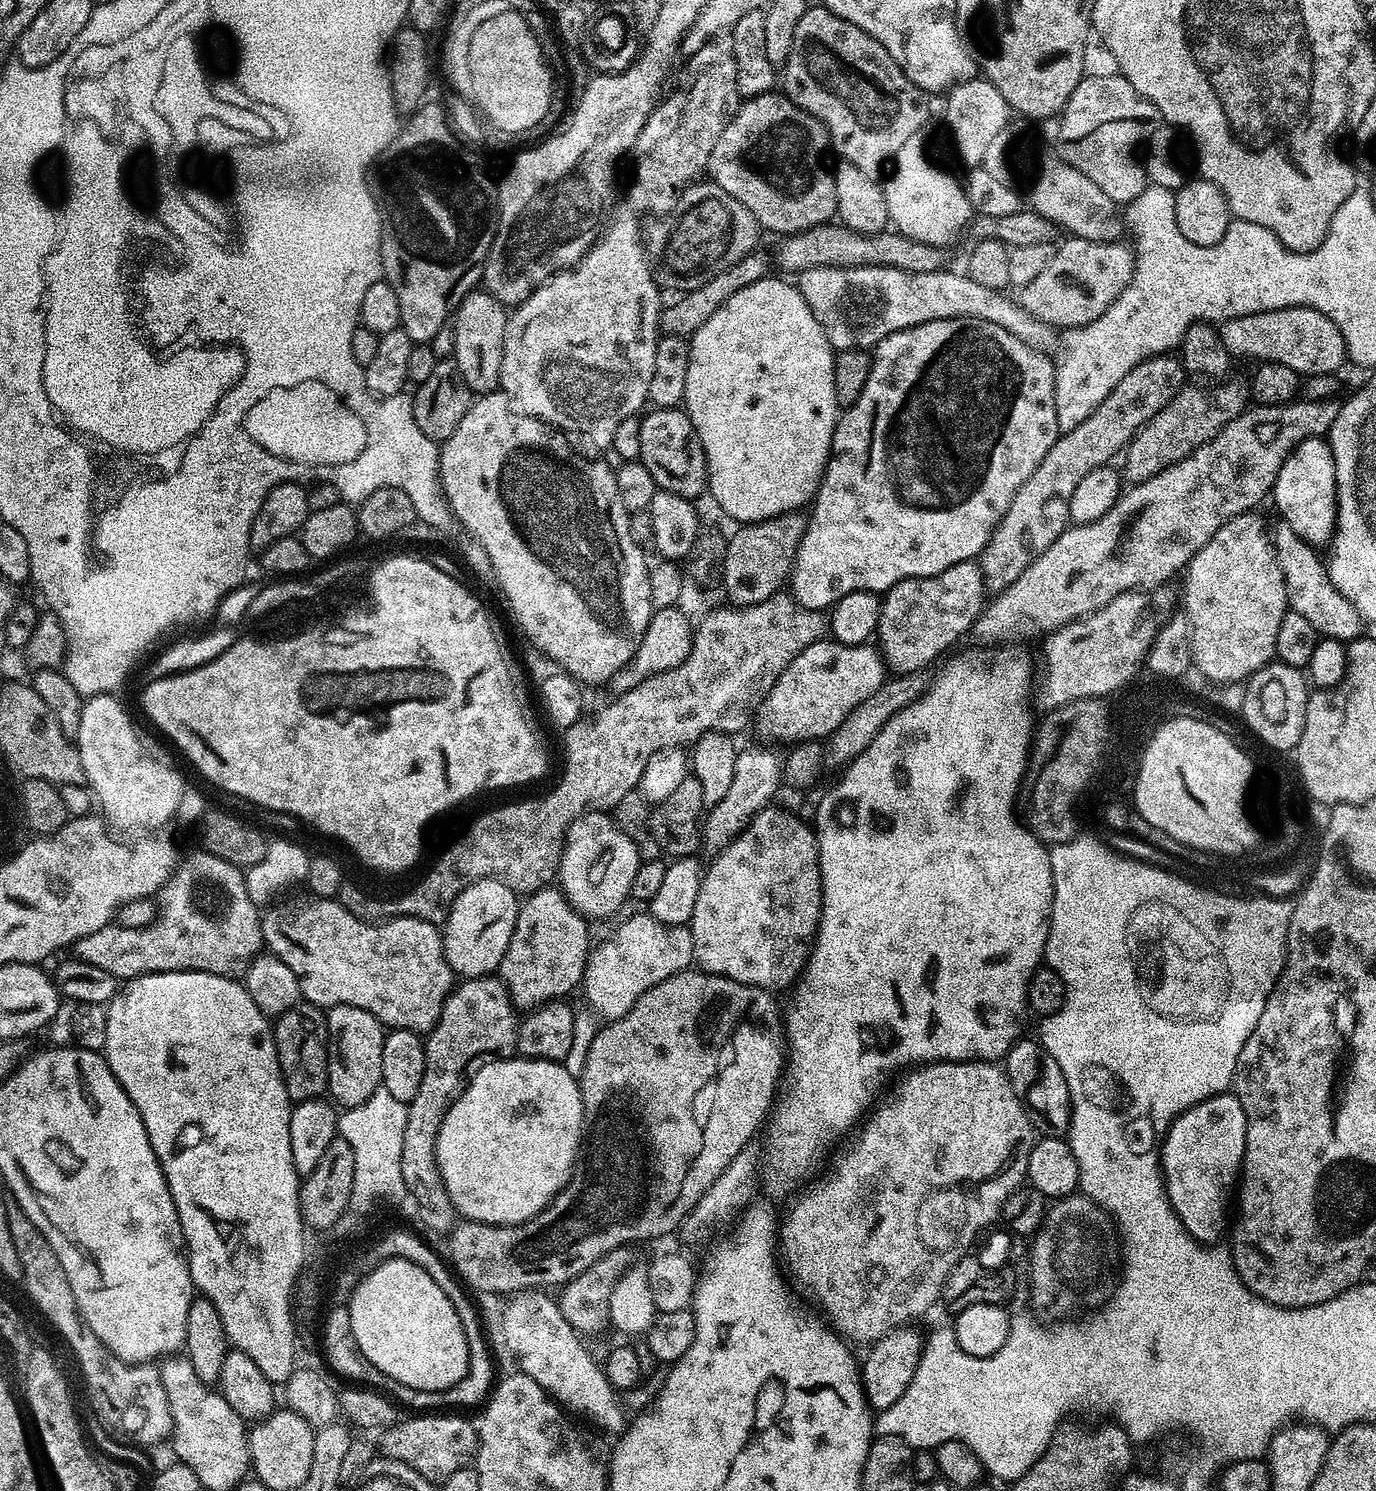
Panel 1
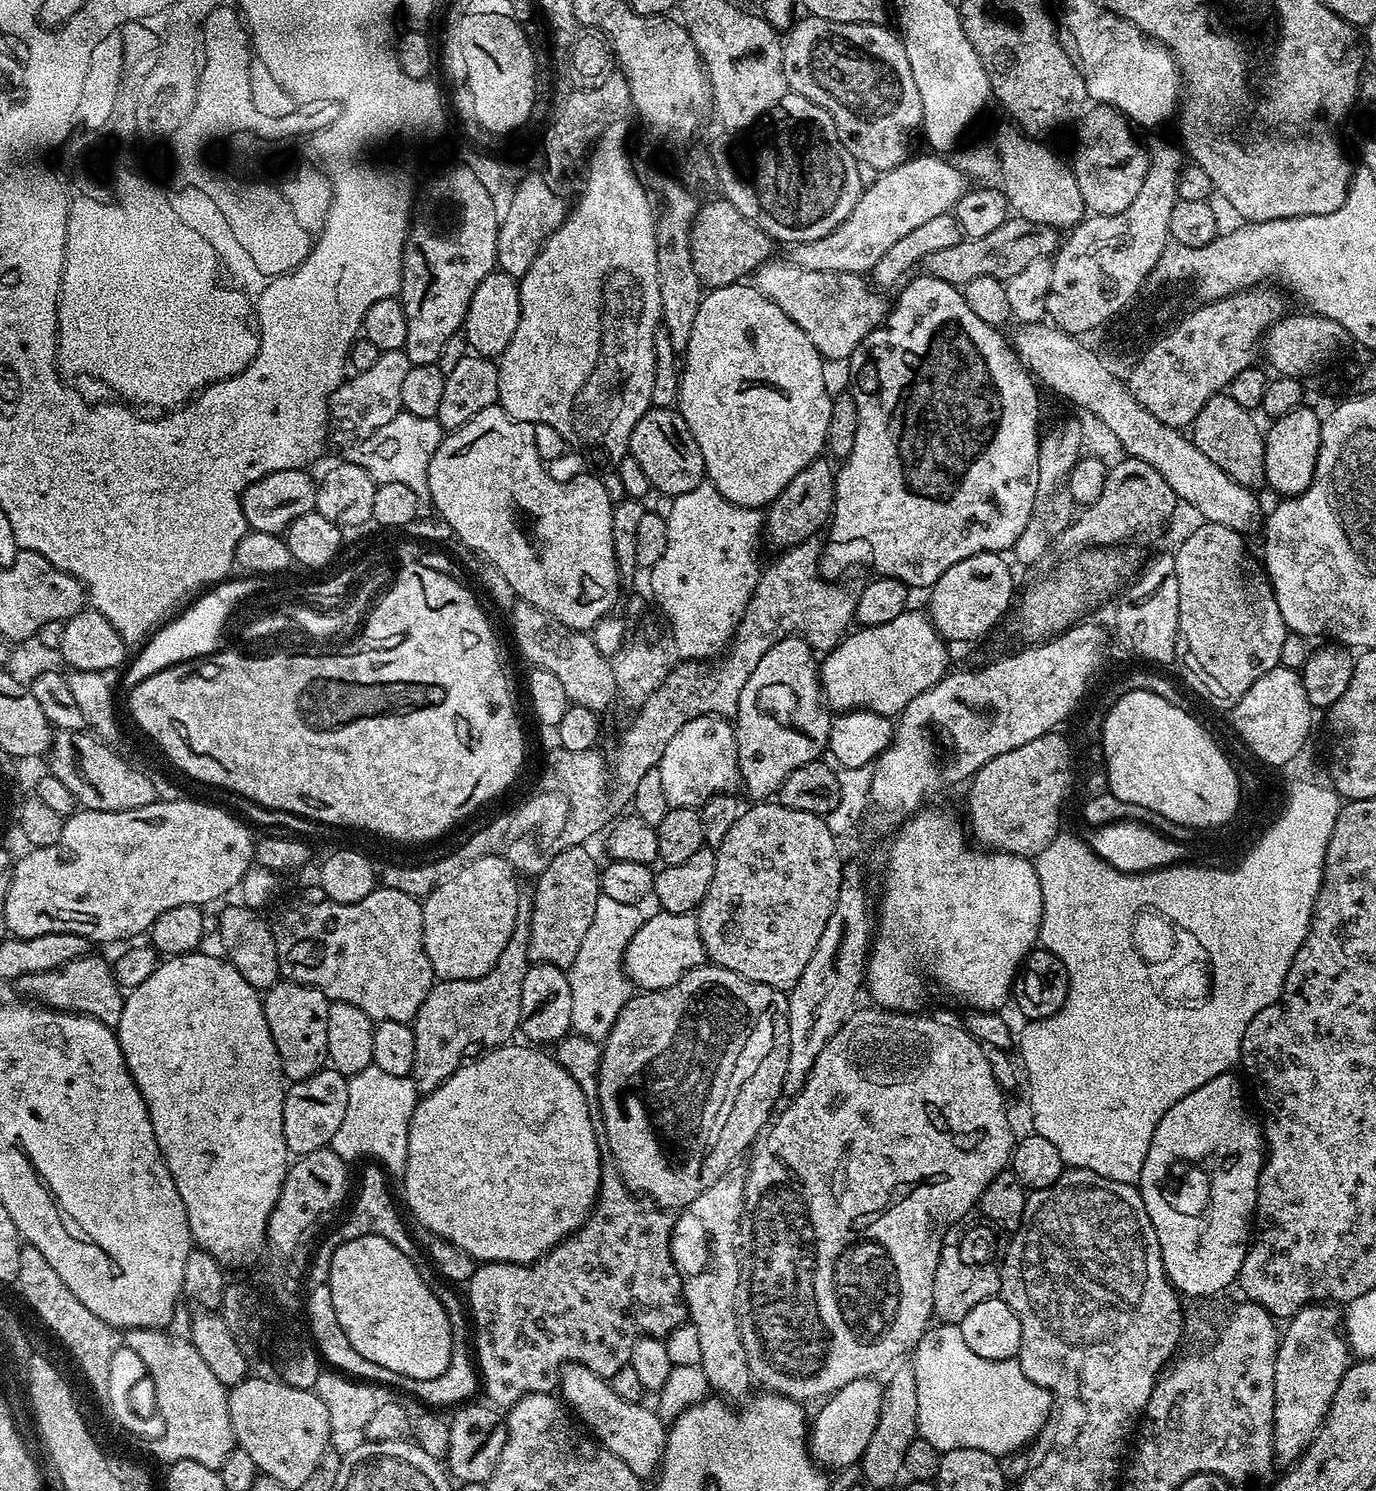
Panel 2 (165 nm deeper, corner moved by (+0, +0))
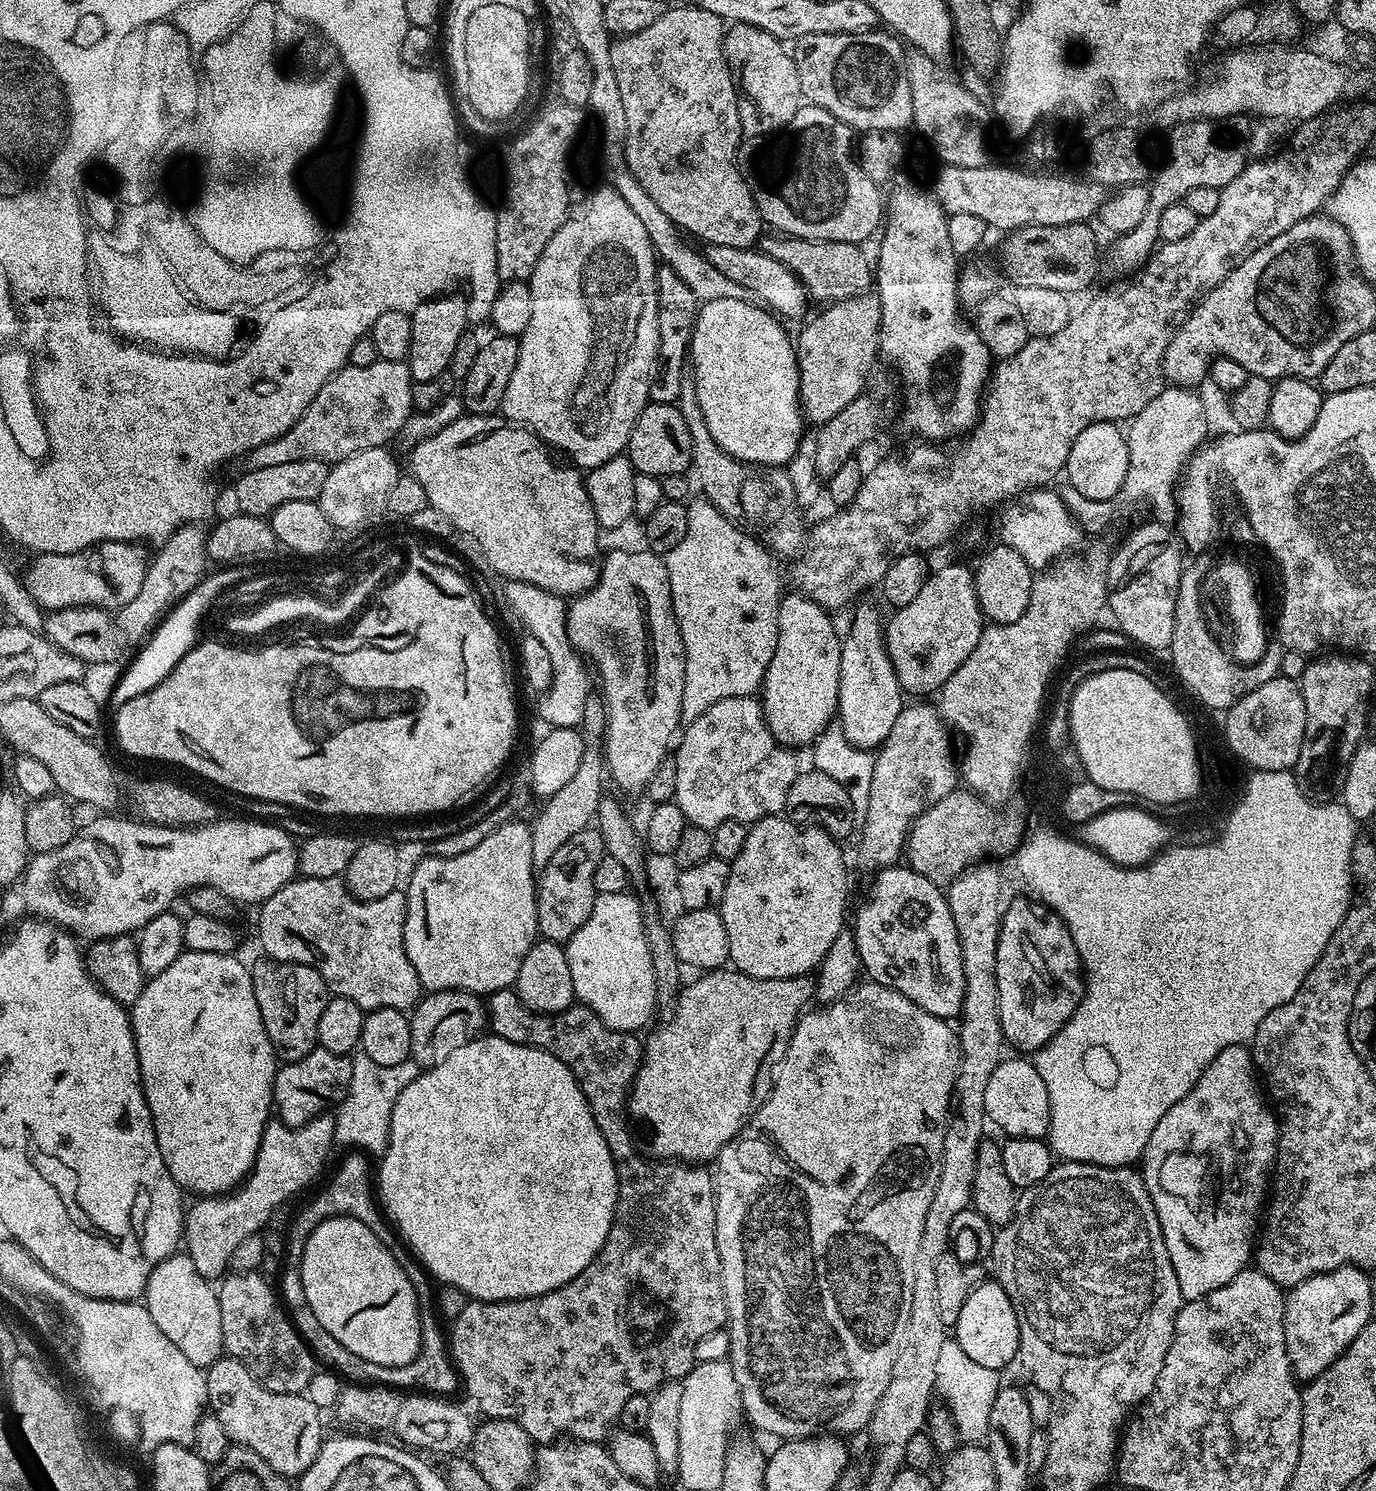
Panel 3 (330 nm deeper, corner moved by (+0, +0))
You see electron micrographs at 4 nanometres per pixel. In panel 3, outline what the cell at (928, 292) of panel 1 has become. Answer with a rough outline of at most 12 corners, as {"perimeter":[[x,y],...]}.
{"perimeter":[[707,245],[708,261],[773,313],[796,320],[808,289],[755,247]]}

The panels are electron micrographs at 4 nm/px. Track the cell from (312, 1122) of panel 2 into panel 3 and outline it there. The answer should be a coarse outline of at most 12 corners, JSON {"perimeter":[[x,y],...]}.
{"perimeter":[[317,1046],[281,1063],[272,1087],[290,1128],[325,1115],[350,1090],[352,1061]]}

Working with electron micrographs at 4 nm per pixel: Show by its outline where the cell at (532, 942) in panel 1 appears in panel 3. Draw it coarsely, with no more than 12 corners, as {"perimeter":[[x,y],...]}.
{"perimeter":[[592,826],[555,851],[536,886],[538,932],[567,942],[590,918],[605,854]]}

